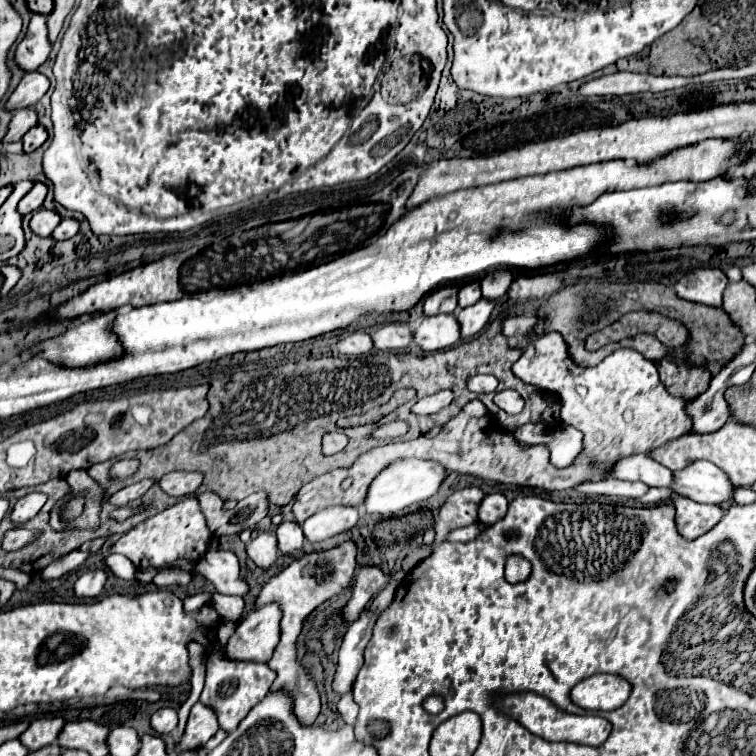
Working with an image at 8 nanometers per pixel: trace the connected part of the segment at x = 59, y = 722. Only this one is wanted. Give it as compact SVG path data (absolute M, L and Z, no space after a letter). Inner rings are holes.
M43 716L43 718L35 718L29 728L19 736L19 742L27 748L27 750L37 750L43 748L47 744L51 744L59 730L63 728L65 720L59 716Z

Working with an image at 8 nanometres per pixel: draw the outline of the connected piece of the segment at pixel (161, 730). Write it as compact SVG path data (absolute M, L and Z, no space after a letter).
M159 708L151 716L151 726L157 734L169 734L177 726L177 710L175 708Z

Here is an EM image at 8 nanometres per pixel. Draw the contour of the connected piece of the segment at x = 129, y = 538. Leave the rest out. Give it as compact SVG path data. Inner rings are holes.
M187 496L179 504L167 508L165 512L141 522L131 532L123 534L111 546L111 552L127 556L137 570L141 570L141 568L163 568L163 566L175 564L177 560L199 562L209 548L209 538L211 538L211 530L207 526L205 514L201 512L199 500L195 496Z

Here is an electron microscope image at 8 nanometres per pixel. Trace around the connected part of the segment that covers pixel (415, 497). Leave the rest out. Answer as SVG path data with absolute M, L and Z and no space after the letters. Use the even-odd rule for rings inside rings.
M409 458L409 460L399 460L397 464L391 464L389 468L385 468L385 472L381 472L381 476L377 476L377 480L373 480L367 500L365 500L365 510L369 514L395 514L401 512L403 508L423 502L431 496L435 496L439 492L439 488L443 486L447 478L447 470L433 460L417 460L417 458Z

